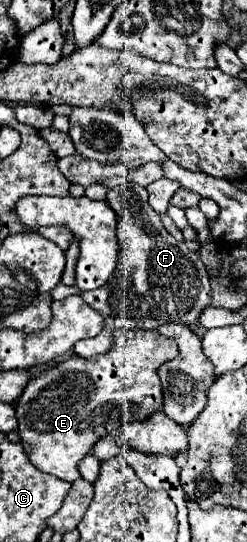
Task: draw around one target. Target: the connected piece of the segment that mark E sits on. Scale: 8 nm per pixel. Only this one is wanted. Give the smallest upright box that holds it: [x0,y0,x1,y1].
[16,329,178,483]

